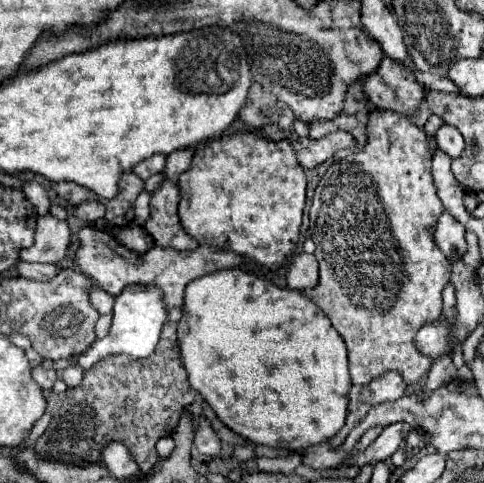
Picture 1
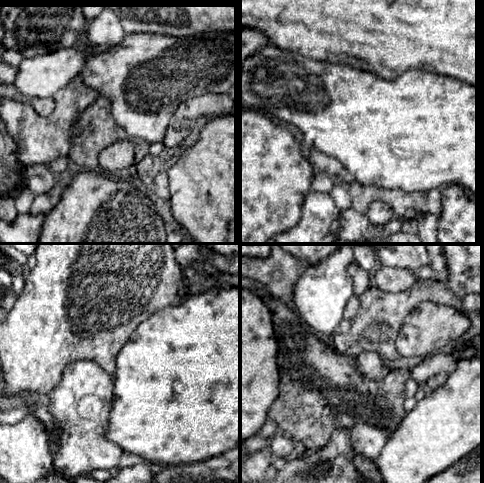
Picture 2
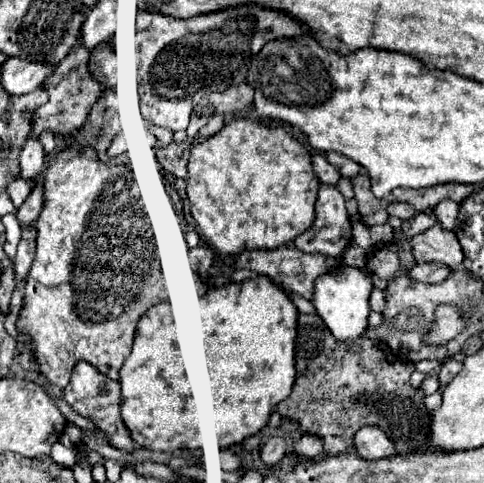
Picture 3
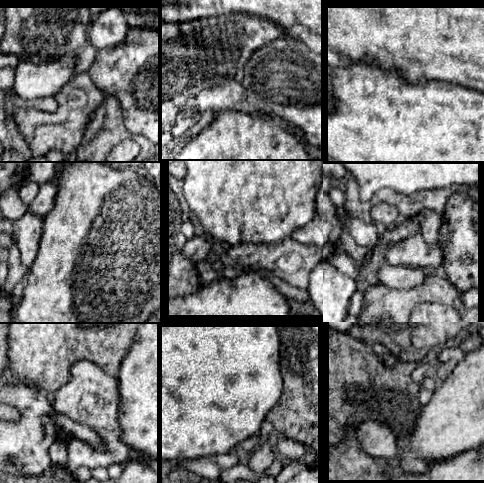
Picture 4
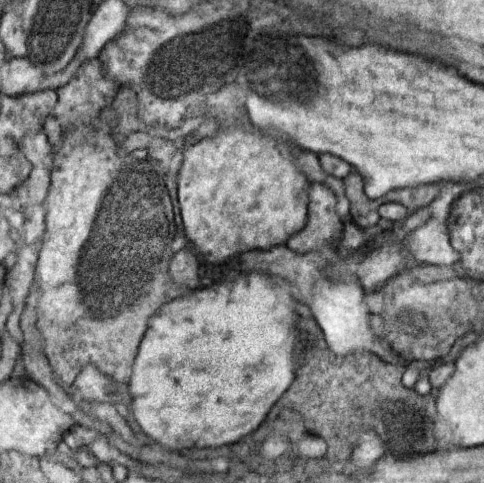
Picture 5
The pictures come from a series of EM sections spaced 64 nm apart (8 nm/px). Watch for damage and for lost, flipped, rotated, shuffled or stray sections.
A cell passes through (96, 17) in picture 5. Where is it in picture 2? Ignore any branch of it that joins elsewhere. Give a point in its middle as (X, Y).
(105, 32)

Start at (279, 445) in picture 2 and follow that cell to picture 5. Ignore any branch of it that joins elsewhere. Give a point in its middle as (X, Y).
(314, 447)

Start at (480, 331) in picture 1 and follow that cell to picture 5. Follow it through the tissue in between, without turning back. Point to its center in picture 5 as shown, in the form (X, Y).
(5, 310)

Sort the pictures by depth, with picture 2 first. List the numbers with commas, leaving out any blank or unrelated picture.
2, 4, 3, 5, 1

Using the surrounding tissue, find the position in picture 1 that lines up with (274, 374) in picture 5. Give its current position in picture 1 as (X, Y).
(209, 374)

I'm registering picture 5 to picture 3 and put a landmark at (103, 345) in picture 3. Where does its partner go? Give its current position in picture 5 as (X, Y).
(109, 344)

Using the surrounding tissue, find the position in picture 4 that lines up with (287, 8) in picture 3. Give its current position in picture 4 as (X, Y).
(277, 6)

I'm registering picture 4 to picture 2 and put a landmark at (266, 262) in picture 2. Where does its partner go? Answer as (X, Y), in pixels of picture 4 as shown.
(278, 251)

